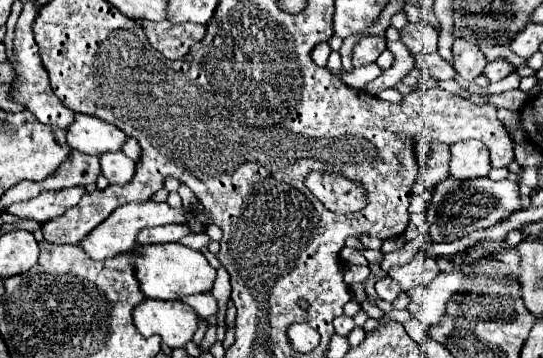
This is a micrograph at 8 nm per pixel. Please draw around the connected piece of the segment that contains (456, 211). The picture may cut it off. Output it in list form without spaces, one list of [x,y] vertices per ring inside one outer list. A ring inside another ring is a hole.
[[[445,179],[433,191],[433,201],[427,211],[429,221],[429,235],[435,243],[451,243],[469,235],[475,229],[487,229],[509,213],[519,209],[519,185],[511,179],[505,181],[491,181],[491,179],[467,179],[465,183],[457,179]]]

